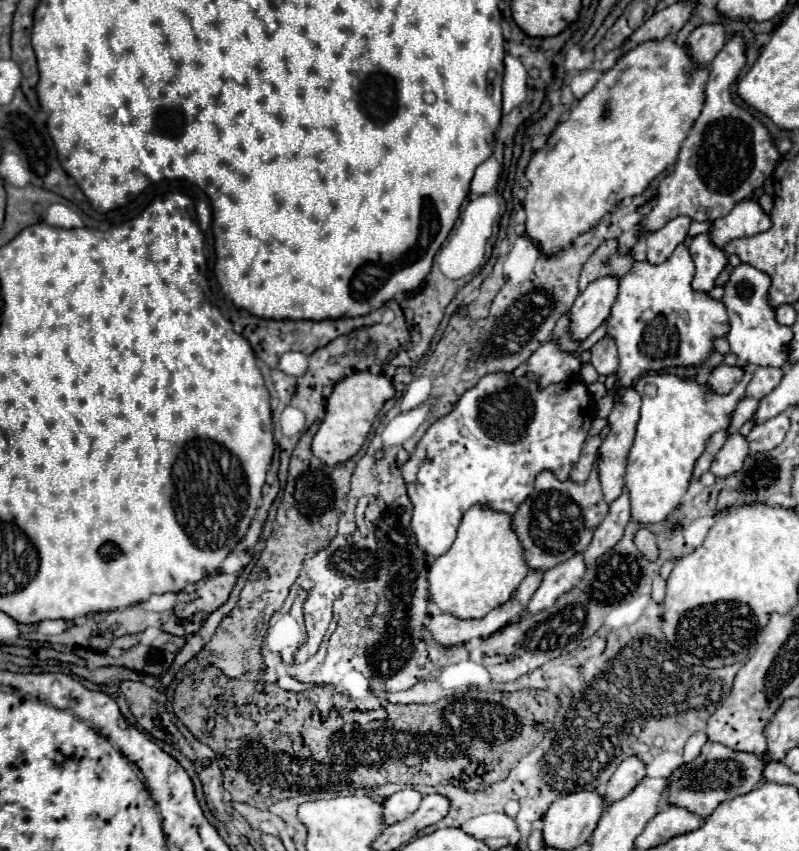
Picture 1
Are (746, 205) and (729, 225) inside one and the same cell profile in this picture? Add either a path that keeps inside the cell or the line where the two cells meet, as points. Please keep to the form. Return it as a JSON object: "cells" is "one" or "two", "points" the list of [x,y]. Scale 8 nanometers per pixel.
{"cells":"one","points":[[737,215]]}

